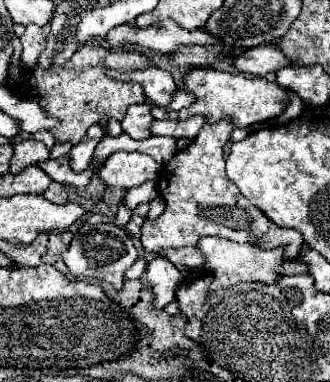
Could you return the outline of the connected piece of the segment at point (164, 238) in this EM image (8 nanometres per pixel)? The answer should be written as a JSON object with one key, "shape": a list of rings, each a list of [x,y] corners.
{"shape":[[[219,121],[213,125],[205,125],[199,135],[189,143],[187,149],[181,149],[171,157],[167,165],[163,165],[159,175],[159,191],[165,199],[163,215],[153,221],[147,219],[141,233],[141,243],[145,251],[159,251],[169,247],[185,247],[197,245],[201,237],[213,235],[231,239],[235,243],[251,243],[259,245],[259,249],[283,247],[283,257],[289,261],[299,257],[299,247],[303,245],[303,237],[295,229],[283,229],[269,221],[263,211],[255,209],[231,183],[225,175],[225,159],[223,145],[229,141],[229,135],[235,127],[231,121]]]}

